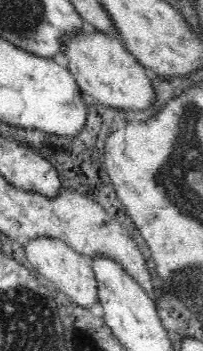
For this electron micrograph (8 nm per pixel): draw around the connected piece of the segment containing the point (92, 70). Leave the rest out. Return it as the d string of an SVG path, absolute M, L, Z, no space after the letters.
M88 27L81 36L67 42L63 55L68 60L67 68L71 71L79 88L93 96L100 104L117 110L150 112L155 102L155 91L151 79L145 73L145 67L126 49L122 41L112 35Z

